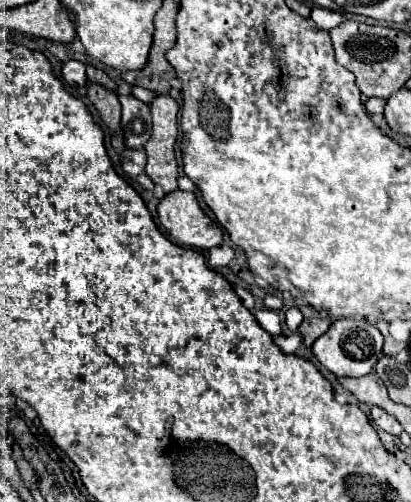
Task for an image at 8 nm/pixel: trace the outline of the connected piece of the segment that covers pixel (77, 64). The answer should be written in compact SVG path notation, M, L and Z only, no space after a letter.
M68 61L62 67L62 75L70 85L76 85L76 87L84 87L88 81L86 79L86 67L82 61Z

